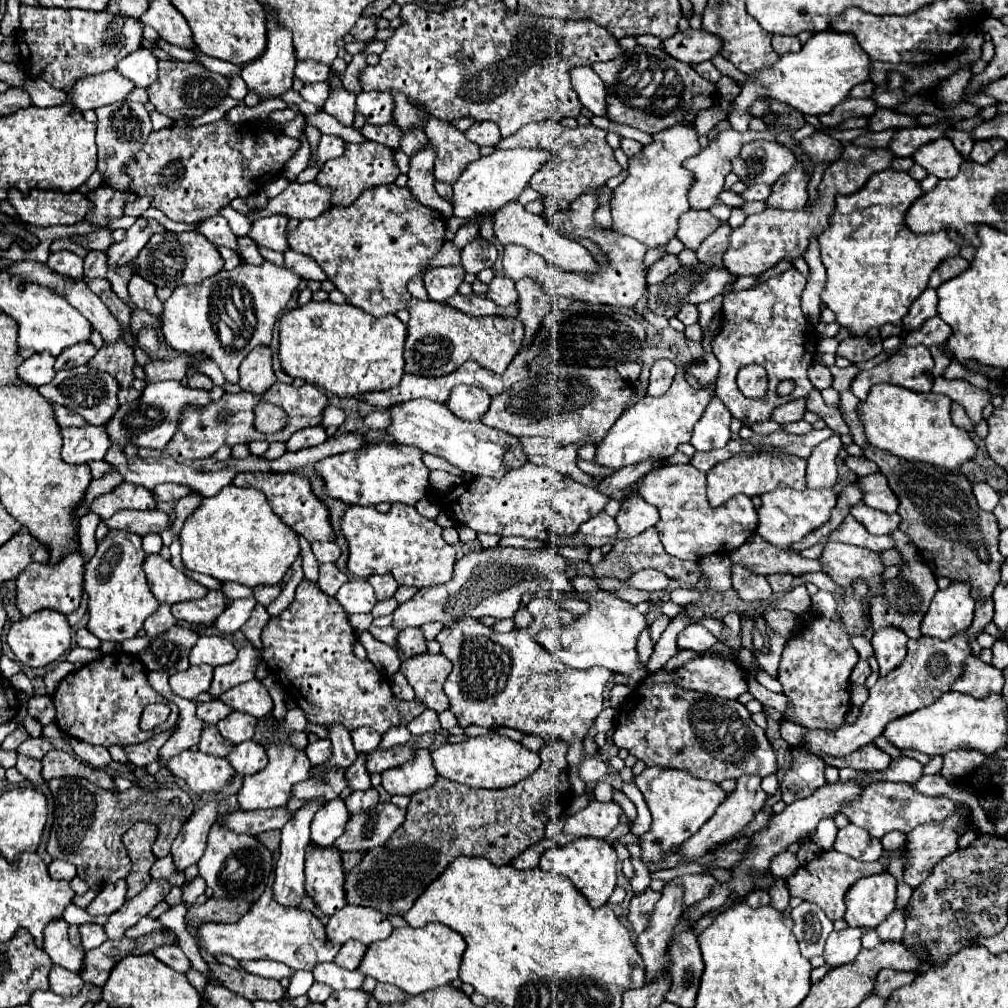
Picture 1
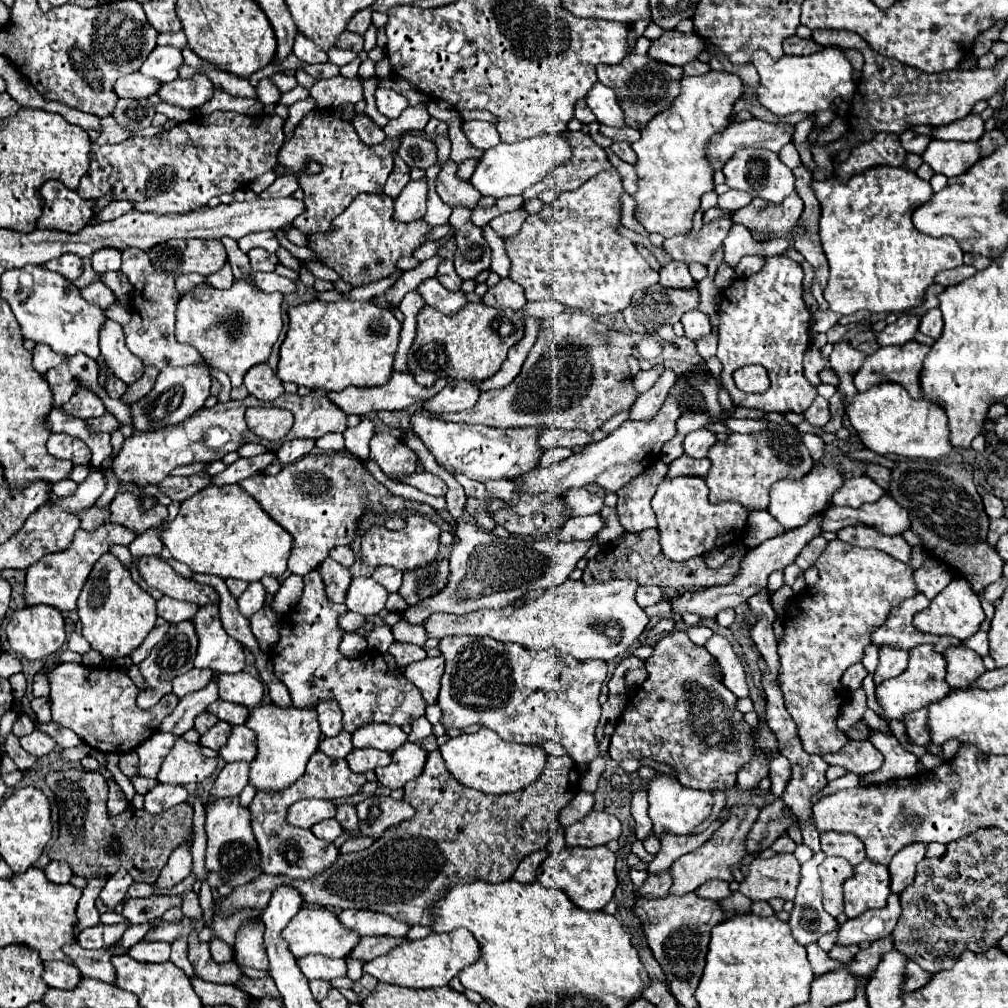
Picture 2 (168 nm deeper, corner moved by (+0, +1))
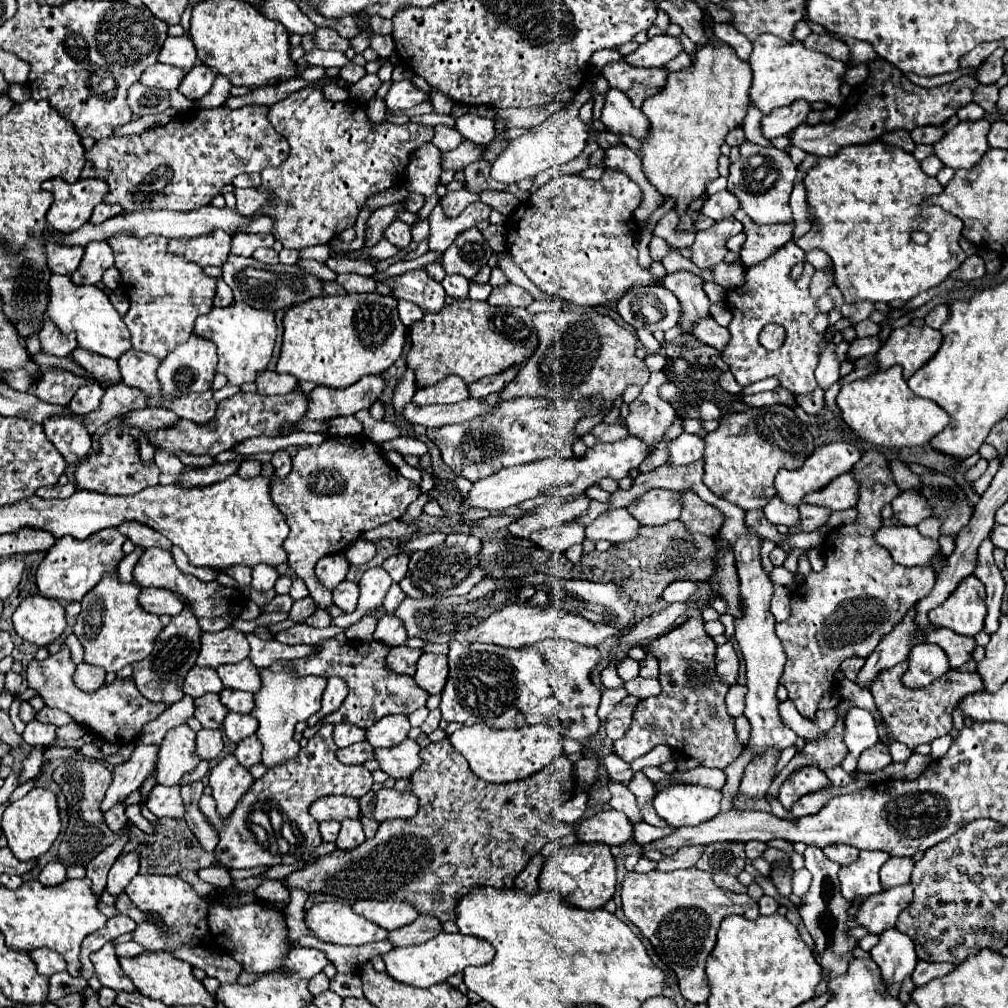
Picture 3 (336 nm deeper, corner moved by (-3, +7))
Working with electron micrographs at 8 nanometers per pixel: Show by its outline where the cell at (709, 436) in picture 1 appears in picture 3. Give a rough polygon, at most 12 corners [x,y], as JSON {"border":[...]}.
{"border":[[681,433],[669,445],[667,465],[689,465],[703,457],[699,435]]}

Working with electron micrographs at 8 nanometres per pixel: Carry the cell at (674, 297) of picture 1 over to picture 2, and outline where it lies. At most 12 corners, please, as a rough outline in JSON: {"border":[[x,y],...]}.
{"border":[[654,285],[622,311],[636,333],[674,325],[700,303],[690,291]]}

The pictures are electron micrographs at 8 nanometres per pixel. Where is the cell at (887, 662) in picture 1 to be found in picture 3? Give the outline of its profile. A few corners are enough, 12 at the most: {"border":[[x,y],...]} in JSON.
{"border":[[907,661],[871,685],[887,735],[909,749],[949,735],[951,713],[983,691],[977,673],[947,671],[905,689]]}

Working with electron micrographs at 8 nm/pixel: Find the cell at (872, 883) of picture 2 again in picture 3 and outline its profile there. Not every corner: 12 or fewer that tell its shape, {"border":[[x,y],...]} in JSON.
{"border":[[861,851],[841,867],[845,899],[881,891],[879,869],[885,851]]}

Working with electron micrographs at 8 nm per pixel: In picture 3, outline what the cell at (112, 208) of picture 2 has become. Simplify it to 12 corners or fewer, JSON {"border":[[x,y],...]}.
{"border":[[101,203],[95,207],[89,223],[103,221],[123,213],[121,205]]}

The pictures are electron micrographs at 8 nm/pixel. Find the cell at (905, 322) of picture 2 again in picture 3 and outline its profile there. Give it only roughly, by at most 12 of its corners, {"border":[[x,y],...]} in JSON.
{"border":[[879,337],[853,339],[849,359],[859,359],[879,351]]}

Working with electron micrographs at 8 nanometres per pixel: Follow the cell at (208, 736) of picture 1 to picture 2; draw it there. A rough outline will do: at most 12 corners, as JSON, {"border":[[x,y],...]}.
{"border":[[208,711],[196,717],[194,729],[204,735],[218,723]]}

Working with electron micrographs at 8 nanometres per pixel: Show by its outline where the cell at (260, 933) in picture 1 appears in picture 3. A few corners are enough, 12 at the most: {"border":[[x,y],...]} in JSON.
{"border":[[319,903],[305,923],[321,941],[365,945],[387,929],[345,903]]}

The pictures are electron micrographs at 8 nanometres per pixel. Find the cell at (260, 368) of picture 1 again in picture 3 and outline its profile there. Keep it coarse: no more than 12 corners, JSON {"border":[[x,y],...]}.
{"border":[[259,373],[257,393],[287,395],[297,387],[293,375]]}

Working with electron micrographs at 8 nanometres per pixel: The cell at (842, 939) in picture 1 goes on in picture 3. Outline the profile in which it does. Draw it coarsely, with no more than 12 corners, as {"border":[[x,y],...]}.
{"border":[[911,883],[867,897],[855,921],[869,933],[895,927]]}

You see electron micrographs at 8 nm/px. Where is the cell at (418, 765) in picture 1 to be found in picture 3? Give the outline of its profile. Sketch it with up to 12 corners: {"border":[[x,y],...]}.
{"border":[[413,739],[375,749],[375,759],[393,779],[409,779],[421,765]]}

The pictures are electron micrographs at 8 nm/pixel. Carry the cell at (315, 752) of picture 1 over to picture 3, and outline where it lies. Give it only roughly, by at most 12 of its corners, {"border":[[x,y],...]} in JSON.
{"border":[[349,723],[333,725],[333,741],[347,747],[365,741],[365,731]]}

